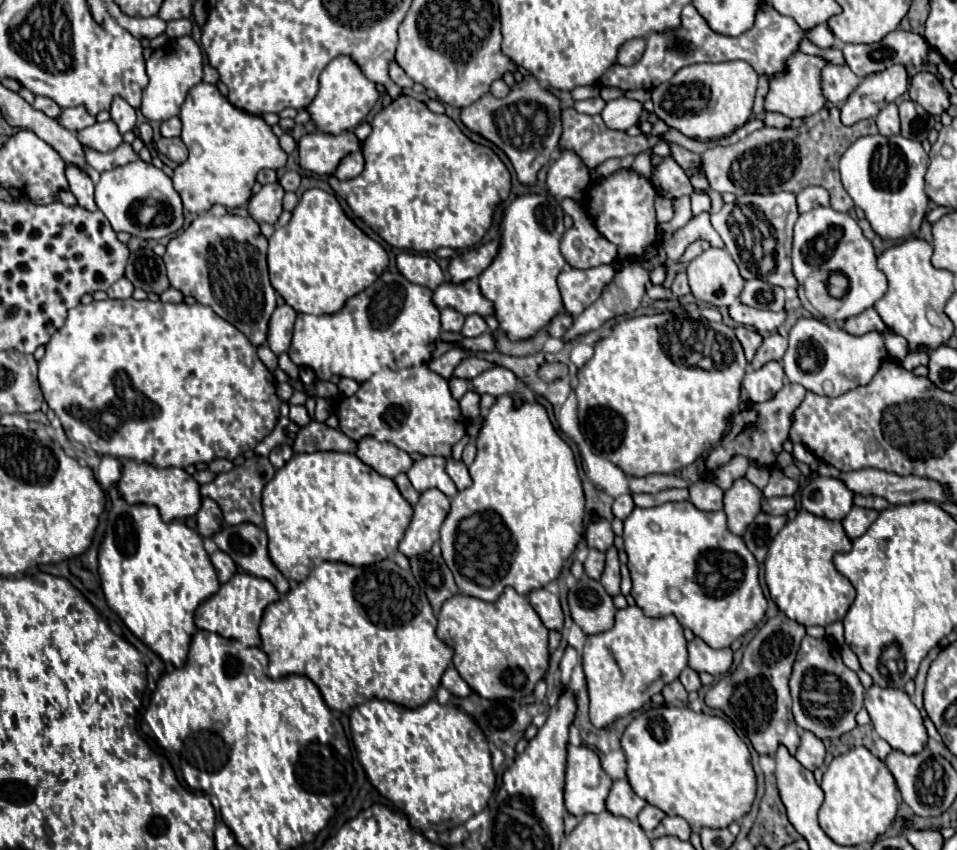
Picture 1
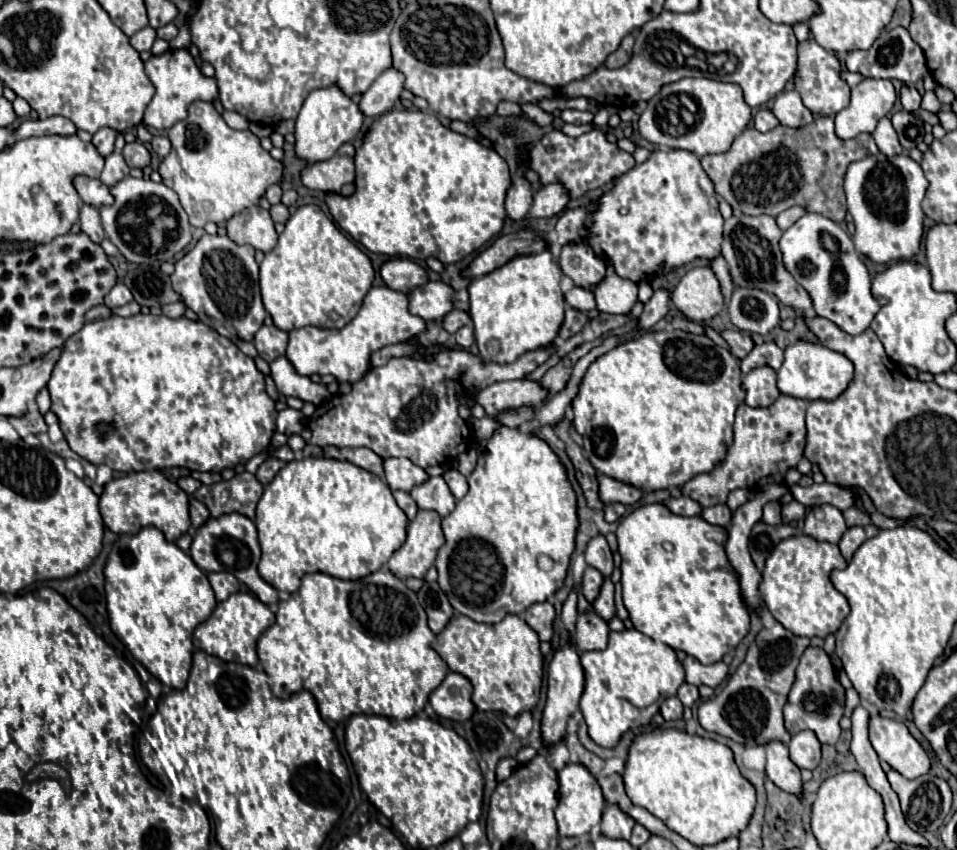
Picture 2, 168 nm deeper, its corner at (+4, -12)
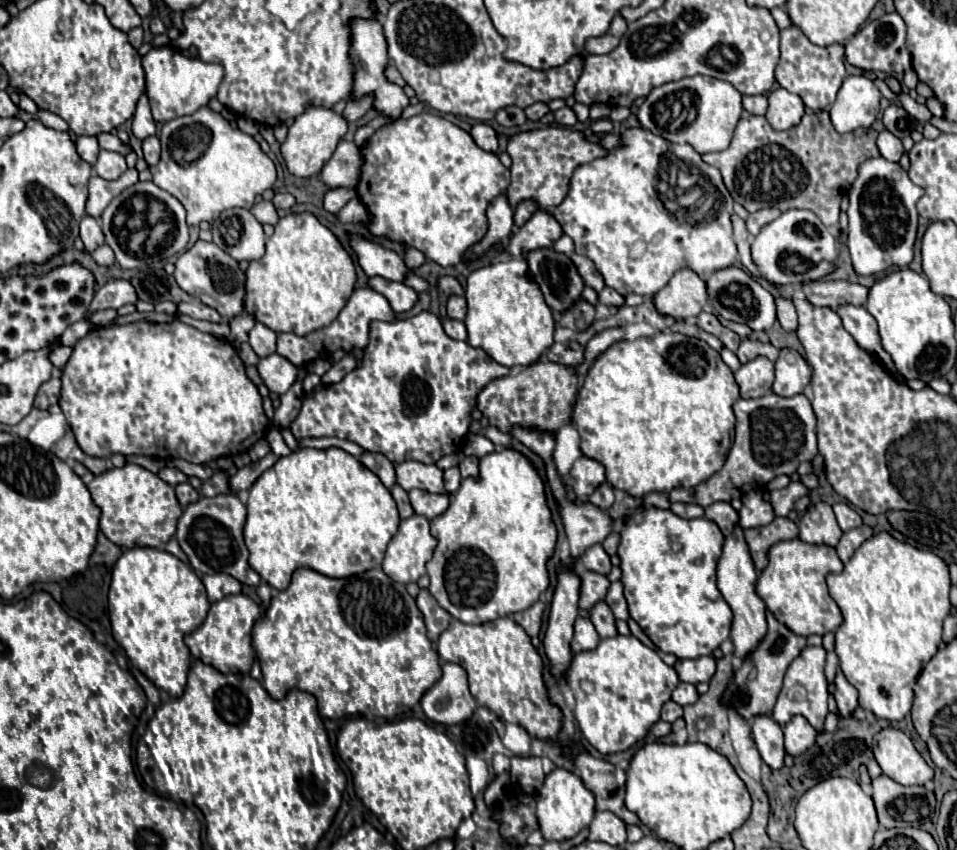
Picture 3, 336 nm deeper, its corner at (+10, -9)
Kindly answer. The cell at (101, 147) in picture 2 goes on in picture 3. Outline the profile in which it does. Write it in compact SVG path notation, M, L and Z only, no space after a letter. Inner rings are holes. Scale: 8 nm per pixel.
M86 135L86 137L78 137L78 153L80 153L80 157L84 159L84 161L88 161L90 165L94 165L94 161L96 161L96 157L98 157L98 151L100 151L100 147L98 147L98 139L94 137L94 135Z

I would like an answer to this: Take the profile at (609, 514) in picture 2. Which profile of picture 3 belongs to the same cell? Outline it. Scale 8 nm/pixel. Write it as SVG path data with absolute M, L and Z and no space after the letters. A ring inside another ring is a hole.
M610 483L600 485L600 487L598 487L590 497L588 497L588 501L590 501L592 505L600 507L602 511L610 509L612 503L614 503L614 489L612 489L612 485L610 485Z

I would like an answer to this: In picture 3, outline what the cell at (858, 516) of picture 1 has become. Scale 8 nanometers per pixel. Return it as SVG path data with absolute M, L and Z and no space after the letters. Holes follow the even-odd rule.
M865 524L846 531L842 535L840 543L836 545L836 551L838 551L838 557L842 559L842 563L846 563L852 557L852 553L862 545L862 541L869 539L873 534L873 530Z

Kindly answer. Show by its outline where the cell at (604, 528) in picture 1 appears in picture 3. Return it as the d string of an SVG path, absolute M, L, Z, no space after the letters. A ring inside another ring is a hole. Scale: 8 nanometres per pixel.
M600 543L588 547L588 549L584 551L584 555L582 555L580 561L582 561L582 565L584 565L586 569L596 571L596 573L602 573L602 575L608 575L610 567L612 567L610 557L606 555L606 551L604 551L604 547L602 547Z

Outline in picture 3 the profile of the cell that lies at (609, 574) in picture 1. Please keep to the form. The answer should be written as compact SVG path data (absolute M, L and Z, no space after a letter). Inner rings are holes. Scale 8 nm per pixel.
M604 601L596 603L596 605L590 609L590 621L594 623L594 627L596 627L596 631L598 631L598 635L600 635L602 639L618 635L618 633L616 633L616 625L614 625L614 615L612 615L610 607L608 607Z

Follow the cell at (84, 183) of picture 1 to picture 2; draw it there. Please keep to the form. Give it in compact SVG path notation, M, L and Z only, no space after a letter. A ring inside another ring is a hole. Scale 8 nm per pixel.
M82 206L80 210L80 228L82 232L96 244L100 244L104 240L104 230L100 224L100 212L94 206Z

